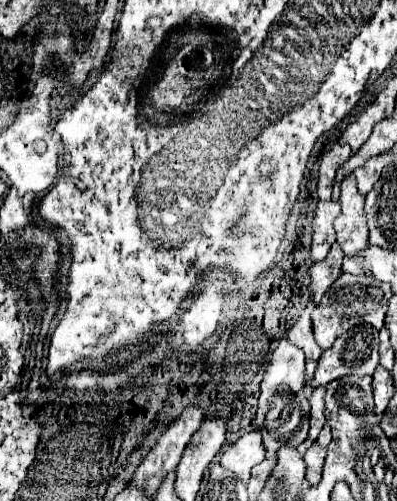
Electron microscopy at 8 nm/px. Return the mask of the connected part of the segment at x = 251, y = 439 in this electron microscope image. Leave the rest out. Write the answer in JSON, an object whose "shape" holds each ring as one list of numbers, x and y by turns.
{"shape":[[253,431,253,433,245,433,237,441,229,443,225,447,225,451,221,453,219,463,225,469,233,471,247,485,249,477,251,477,251,467,255,467,263,459,265,459,263,439,257,431]]}

